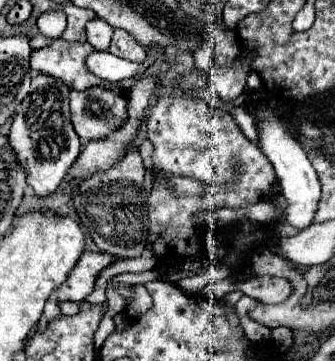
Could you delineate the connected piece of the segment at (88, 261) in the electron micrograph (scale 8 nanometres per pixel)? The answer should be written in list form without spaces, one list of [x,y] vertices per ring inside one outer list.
[[[84,252],[78,260],[78,264],[72,268],[70,276],[60,288],[53,291],[52,297],[58,301],[82,302],[88,294],[94,290],[94,280],[102,268],[106,268],[110,262],[122,260],[112,258],[110,254],[100,252]]]

